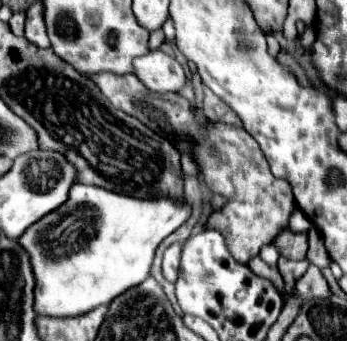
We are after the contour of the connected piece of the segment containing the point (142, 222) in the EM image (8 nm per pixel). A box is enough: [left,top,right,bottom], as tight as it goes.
[19,183,191,317]

